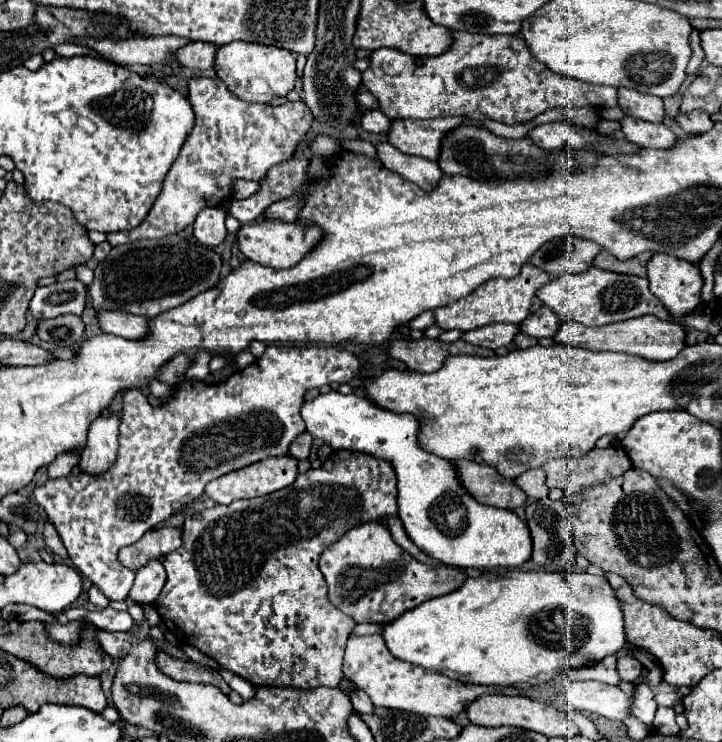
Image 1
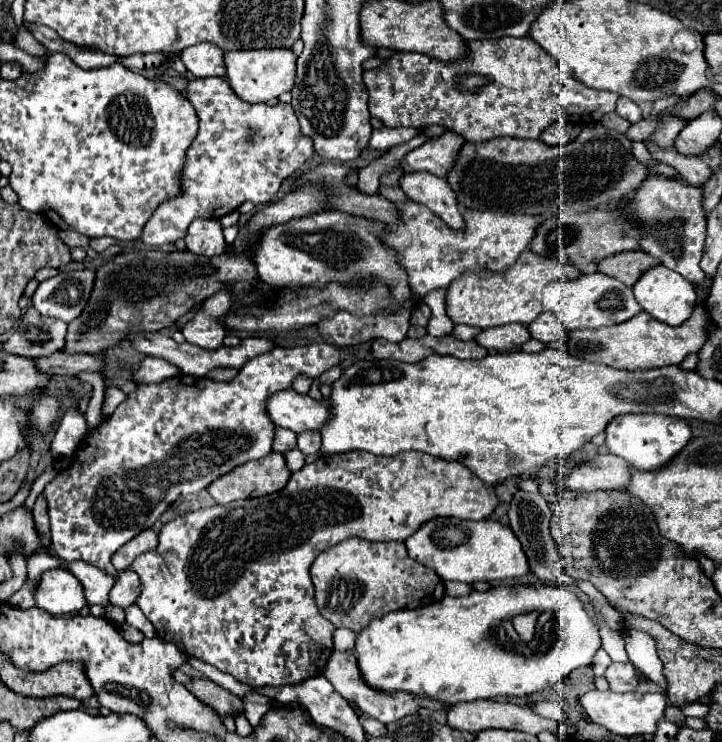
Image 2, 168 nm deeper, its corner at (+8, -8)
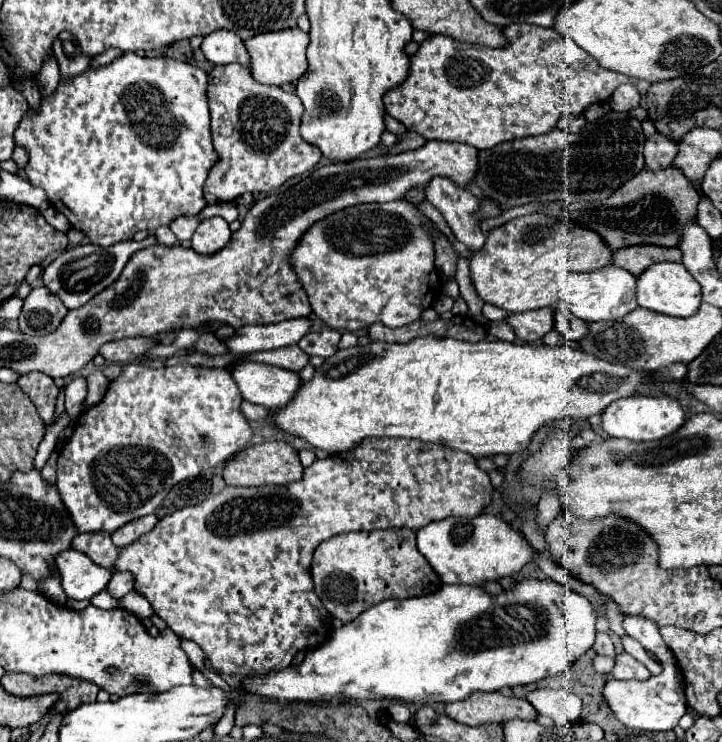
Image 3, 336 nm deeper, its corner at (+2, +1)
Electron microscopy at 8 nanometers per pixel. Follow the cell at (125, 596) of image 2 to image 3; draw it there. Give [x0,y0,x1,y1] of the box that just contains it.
[107,572,133,600]

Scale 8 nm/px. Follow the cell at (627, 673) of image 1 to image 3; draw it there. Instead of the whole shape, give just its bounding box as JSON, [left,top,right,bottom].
[611,654,651,680]

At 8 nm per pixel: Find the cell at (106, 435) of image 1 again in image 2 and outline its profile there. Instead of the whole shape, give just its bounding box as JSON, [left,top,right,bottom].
[133,357,179,385]

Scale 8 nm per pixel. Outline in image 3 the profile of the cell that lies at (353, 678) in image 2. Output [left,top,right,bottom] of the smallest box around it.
[389,704,409,722]

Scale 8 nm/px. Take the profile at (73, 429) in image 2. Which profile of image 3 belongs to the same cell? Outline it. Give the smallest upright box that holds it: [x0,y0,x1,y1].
[65,378,87,420]

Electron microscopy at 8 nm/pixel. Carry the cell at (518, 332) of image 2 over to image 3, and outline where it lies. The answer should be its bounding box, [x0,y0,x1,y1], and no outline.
[507,308,553,344]

